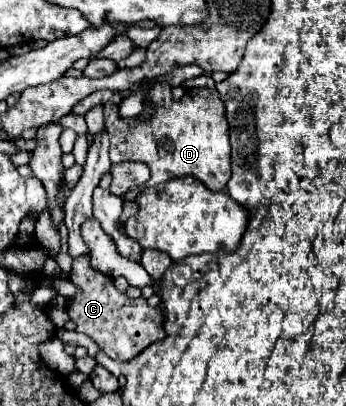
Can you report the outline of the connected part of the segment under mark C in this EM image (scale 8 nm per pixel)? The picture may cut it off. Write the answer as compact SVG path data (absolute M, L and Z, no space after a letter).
M89 256L73 260L71 282L79 286L79 294L69 300L67 312L71 320L77 324L77 332L87 334L91 340L99 344L99 348L113 360L129 362L137 354L141 354L147 346L165 338L163 330L163 312L159 308L151 308L145 298L127 298L127 294L119 292L111 278L105 274L97 274L89 266Z

